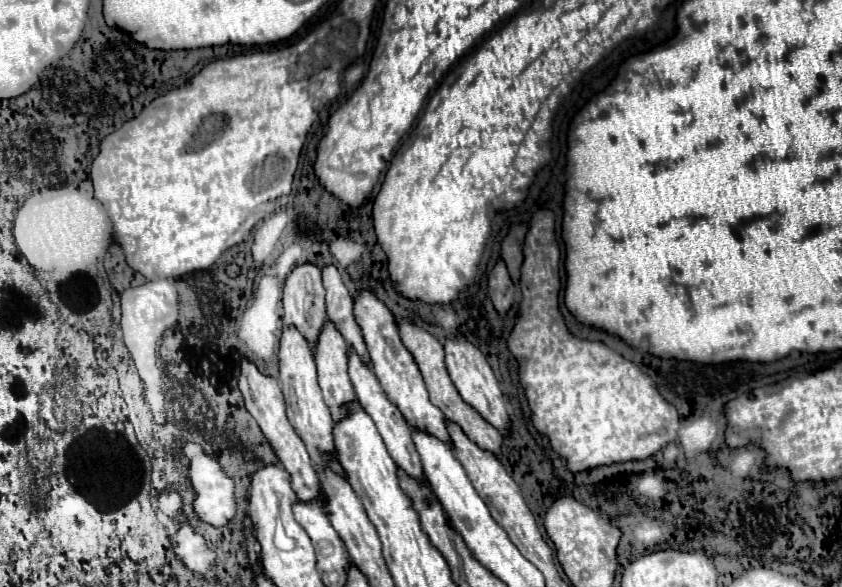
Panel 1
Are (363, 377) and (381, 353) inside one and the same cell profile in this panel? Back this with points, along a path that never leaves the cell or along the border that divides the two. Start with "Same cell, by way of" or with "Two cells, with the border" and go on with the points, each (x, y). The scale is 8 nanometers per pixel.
Two cells, with the border (371, 366), (372, 371), (379, 379), (381, 386), (383, 386), (383, 390), (389, 396), (389, 400), (399, 408), (404, 419), (407, 419), (411, 426)

